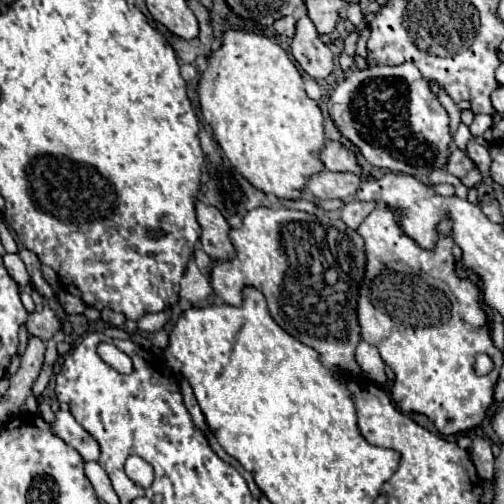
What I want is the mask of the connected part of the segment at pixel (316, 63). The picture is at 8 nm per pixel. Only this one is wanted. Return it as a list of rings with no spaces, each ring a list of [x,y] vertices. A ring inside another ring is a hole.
[[[307,14],[297,20],[291,54],[313,78],[327,78],[333,70],[333,52],[319,40],[319,34]]]

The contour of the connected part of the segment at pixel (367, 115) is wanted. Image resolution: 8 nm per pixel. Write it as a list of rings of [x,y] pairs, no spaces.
[[[377,64],[367,70],[355,70],[335,88],[327,106],[337,130],[345,138],[349,138],[373,166],[411,174],[419,180],[425,180],[433,170],[445,170],[445,162],[449,160],[453,142],[453,134],[449,128],[449,114],[439,102],[437,94],[431,92],[429,82],[425,82],[421,72],[413,64],[401,64],[401,66]]]

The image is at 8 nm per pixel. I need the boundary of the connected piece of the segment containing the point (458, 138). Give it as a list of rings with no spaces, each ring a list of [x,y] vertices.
[[[459,124],[457,132],[455,132],[455,146],[457,148],[467,148],[469,140],[473,140],[473,134],[469,132],[469,128],[465,124]]]

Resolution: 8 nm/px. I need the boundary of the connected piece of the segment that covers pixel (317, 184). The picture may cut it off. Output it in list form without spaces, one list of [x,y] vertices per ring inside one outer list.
[[[321,170],[311,176],[307,190],[319,200],[349,200],[361,184],[361,178],[351,172],[329,172]]]

